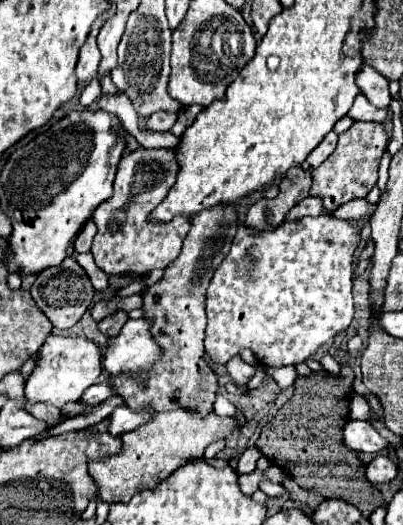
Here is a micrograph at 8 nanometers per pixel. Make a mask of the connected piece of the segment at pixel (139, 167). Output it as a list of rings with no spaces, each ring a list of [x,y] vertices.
[[[139,147],[119,161],[113,185],[115,195],[101,203],[93,213],[97,235],[91,245],[91,255],[107,275],[121,275],[129,271],[147,275],[153,269],[165,269],[179,255],[183,239],[189,233],[189,221],[185,217],[175,217],[175,221],[169,221],[167,225],[147,221],[147,213],[151,213],[151,209],[163,201],[167,189],[171,189],[171,183],[175,183],[175,169],[173,149]]]

